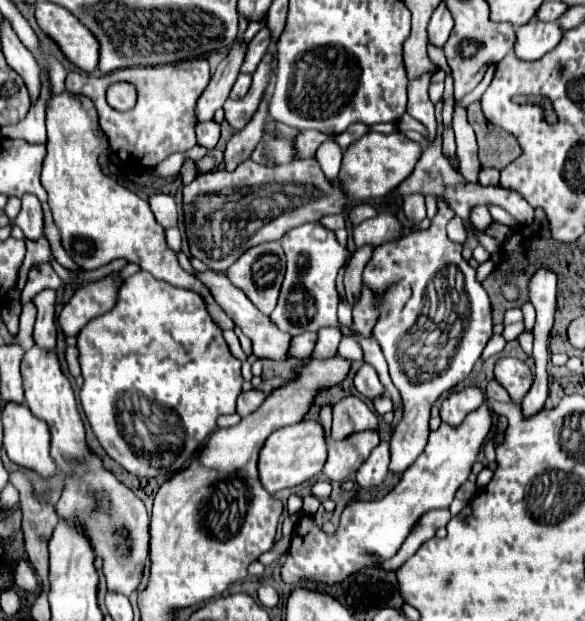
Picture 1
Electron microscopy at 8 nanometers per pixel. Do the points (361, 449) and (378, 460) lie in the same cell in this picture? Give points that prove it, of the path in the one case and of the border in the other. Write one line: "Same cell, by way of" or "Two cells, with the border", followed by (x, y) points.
Two cells, with the border (354, 479), (359, 467), (367, 461), (372, 450), (380, 445), (381, 439)

